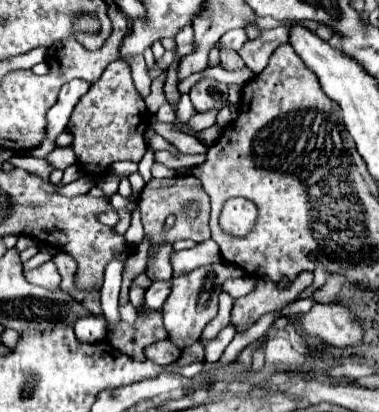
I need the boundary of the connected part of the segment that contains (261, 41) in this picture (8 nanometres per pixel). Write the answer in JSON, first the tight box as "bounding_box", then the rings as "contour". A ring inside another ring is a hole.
{"bounding_box":[238,25,288,75],"contour":[[[284,25],[274,27],[270,31],[262,31],[262,35],[256,41],[246,41],[242,45],[242,49],[238,51],[238,55],[244,59],[246,67],[258,75],[266,65],[268,65],[268,57],[274,53],[274,49],[282,43],[288,43],[288,29]]]}

